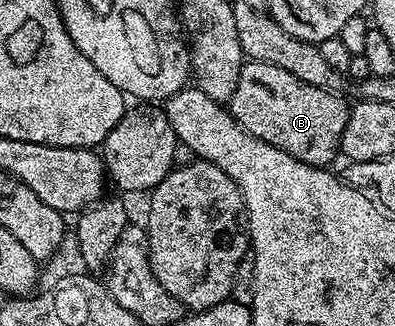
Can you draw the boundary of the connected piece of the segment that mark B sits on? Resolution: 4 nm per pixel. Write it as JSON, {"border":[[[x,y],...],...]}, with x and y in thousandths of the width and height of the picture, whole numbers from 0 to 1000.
{"border":[[[618,184],[580,344],[630,414],[716,457],[762,500],[828,512],[841,503],[848,469],[853,482],[861,466],[858,429],[884,344],[881,313],[868,313],[858,291],[835,273],[762,255],[752,230],[732,230],[714,206],[691,206],[691,193]]]}

